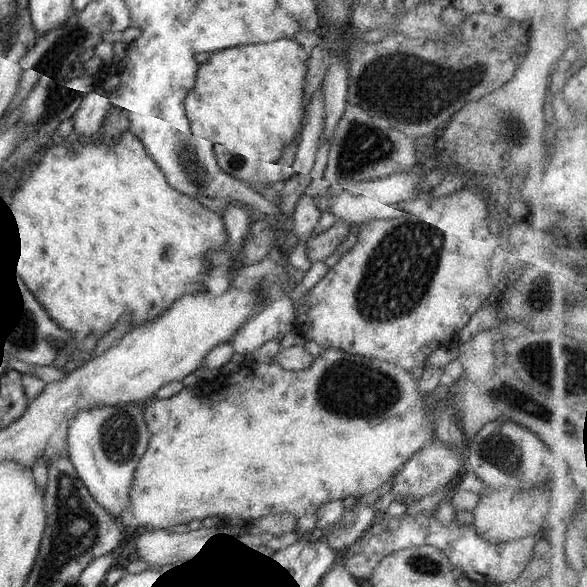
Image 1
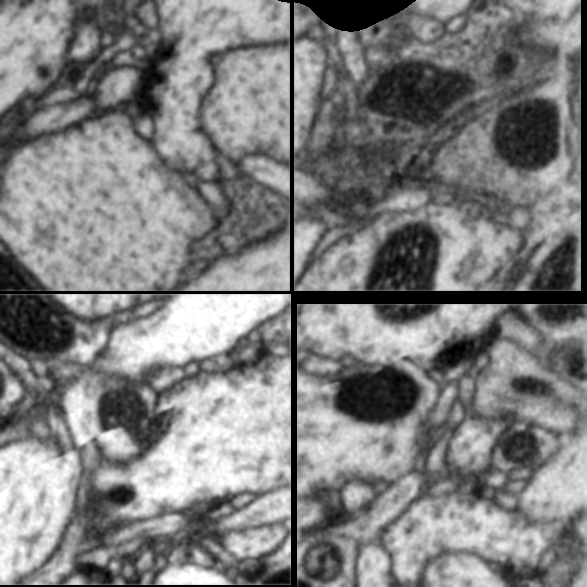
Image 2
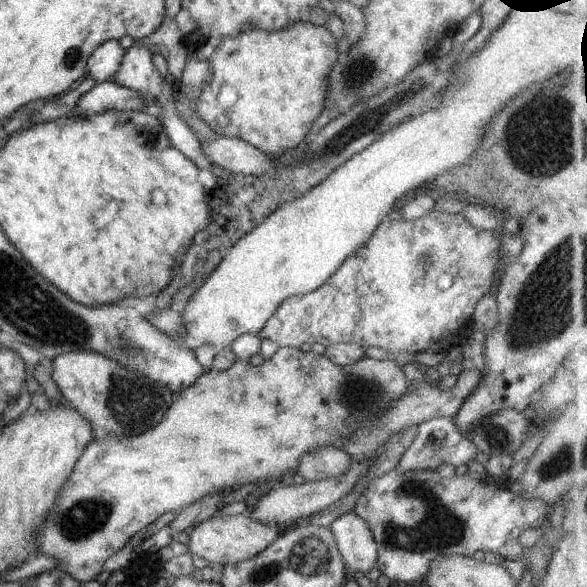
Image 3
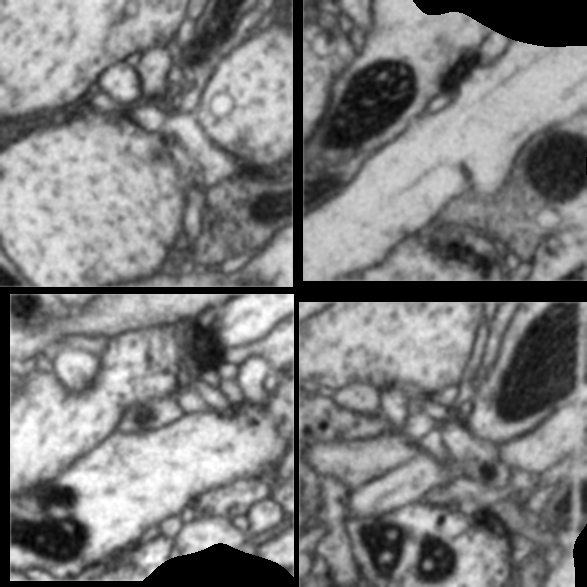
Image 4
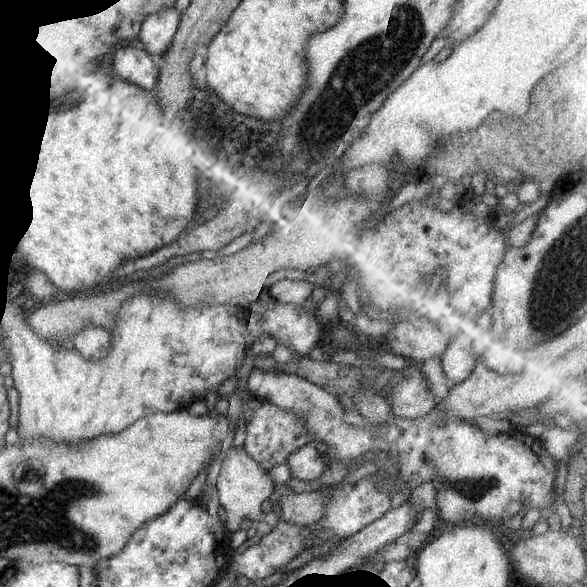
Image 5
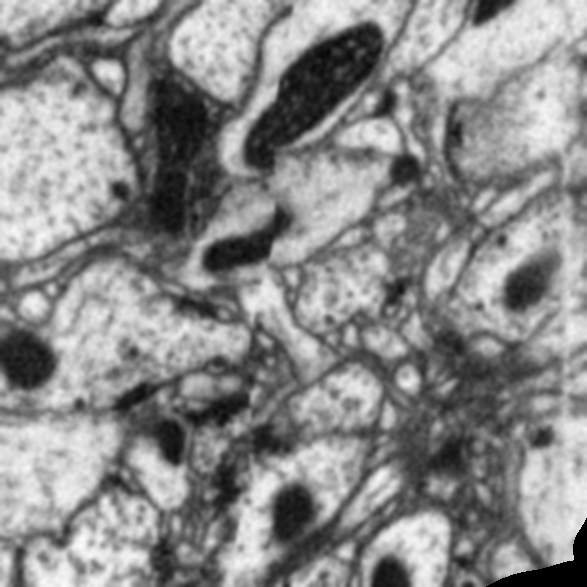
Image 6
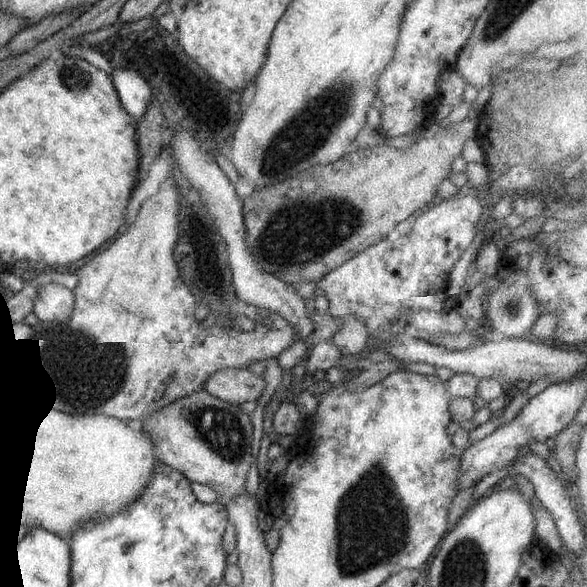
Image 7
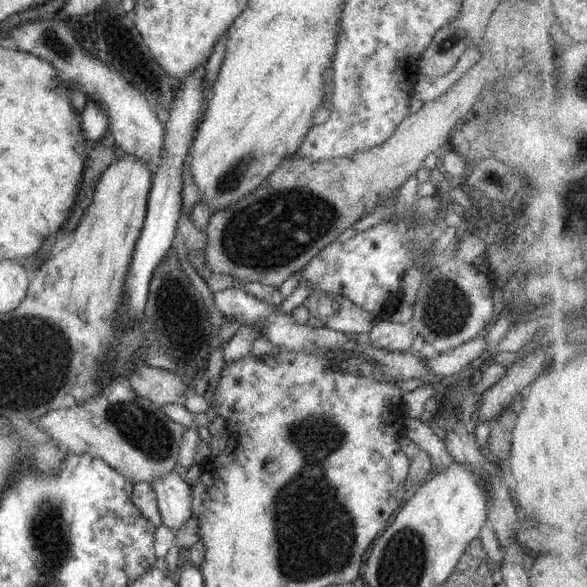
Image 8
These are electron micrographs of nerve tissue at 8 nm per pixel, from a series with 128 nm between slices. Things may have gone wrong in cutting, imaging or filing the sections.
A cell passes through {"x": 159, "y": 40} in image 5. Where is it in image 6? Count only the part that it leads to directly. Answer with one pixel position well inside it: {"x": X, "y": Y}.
{"x": 135, "y": 8}

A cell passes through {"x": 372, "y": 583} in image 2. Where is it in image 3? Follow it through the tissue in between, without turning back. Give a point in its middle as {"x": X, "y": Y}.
{"x": 358, "y": 549}

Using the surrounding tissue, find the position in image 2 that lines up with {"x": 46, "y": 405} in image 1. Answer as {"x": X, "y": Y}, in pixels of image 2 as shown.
{"x": 53, "y": 401}

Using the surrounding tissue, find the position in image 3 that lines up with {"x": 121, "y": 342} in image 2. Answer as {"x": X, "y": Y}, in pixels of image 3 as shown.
{"x": 134, "y": 340}

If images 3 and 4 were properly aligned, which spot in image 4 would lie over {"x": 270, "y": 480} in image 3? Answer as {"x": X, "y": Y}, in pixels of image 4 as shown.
{"x": 272, "y": 501}

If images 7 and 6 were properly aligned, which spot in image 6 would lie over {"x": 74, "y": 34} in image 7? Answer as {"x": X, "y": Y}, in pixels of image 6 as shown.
{"x": 56, "y": 28}

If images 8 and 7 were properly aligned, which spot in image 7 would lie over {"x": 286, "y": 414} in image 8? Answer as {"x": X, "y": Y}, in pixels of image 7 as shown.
{"x": 351, "y": 413}

